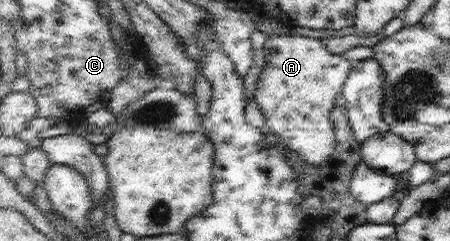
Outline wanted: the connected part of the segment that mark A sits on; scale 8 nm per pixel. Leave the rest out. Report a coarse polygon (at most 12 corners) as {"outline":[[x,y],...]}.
{"outline":[[270,36],[255,93],[268,129],[322,169],[354,62]]}

